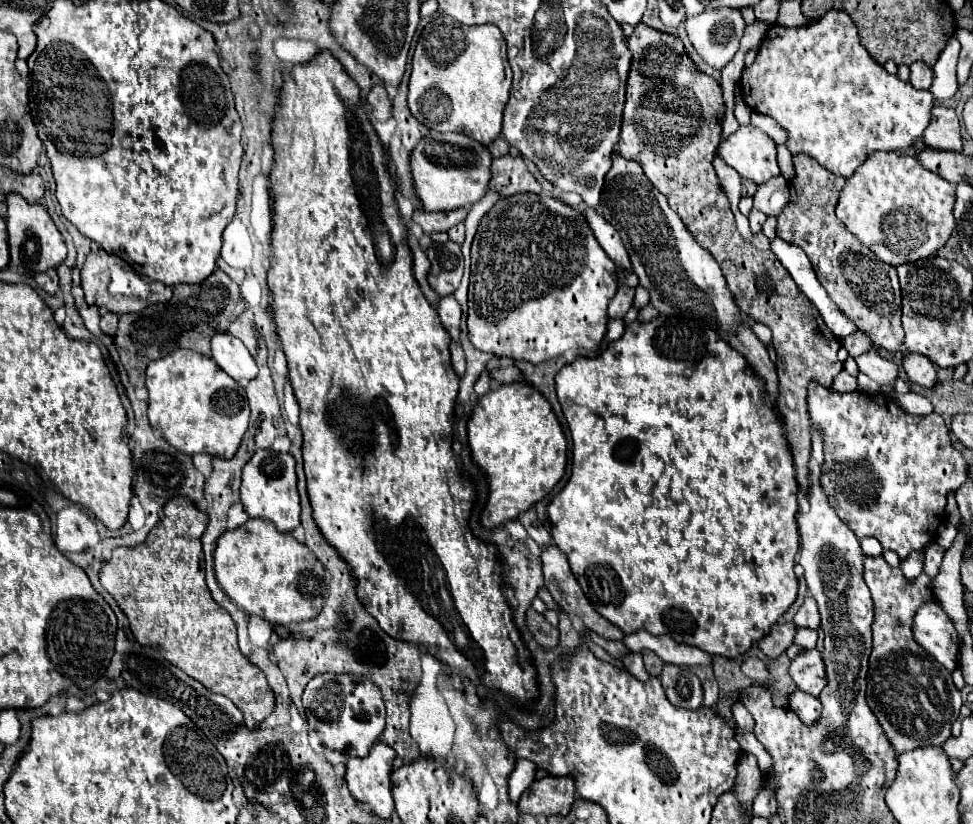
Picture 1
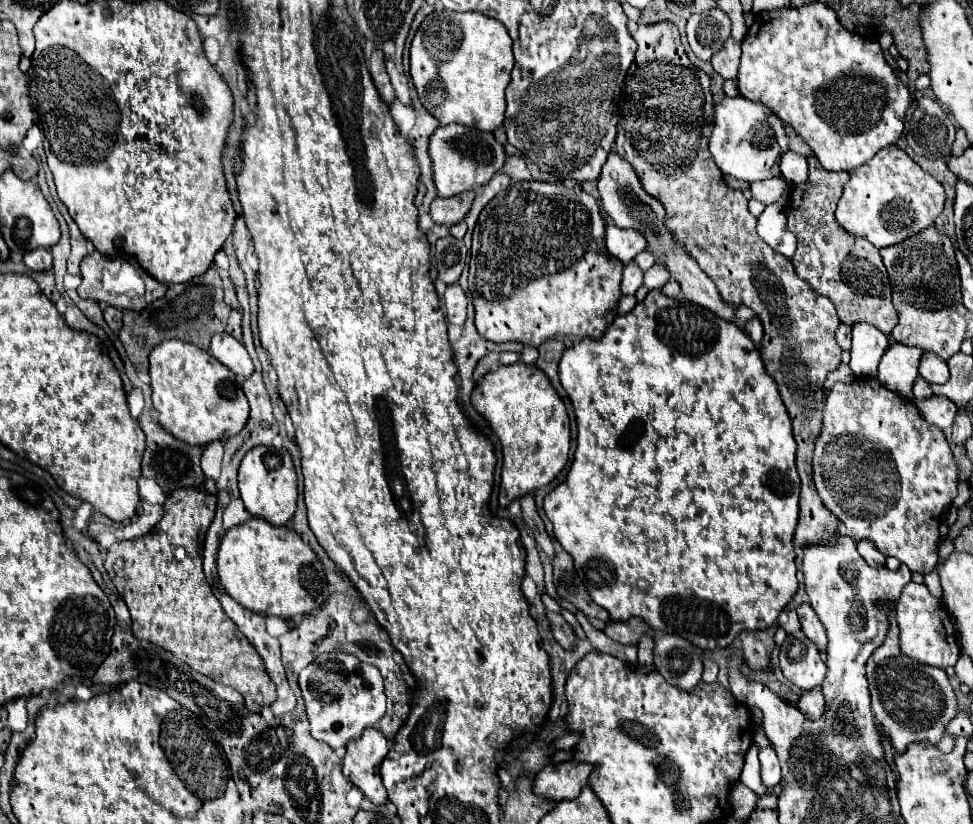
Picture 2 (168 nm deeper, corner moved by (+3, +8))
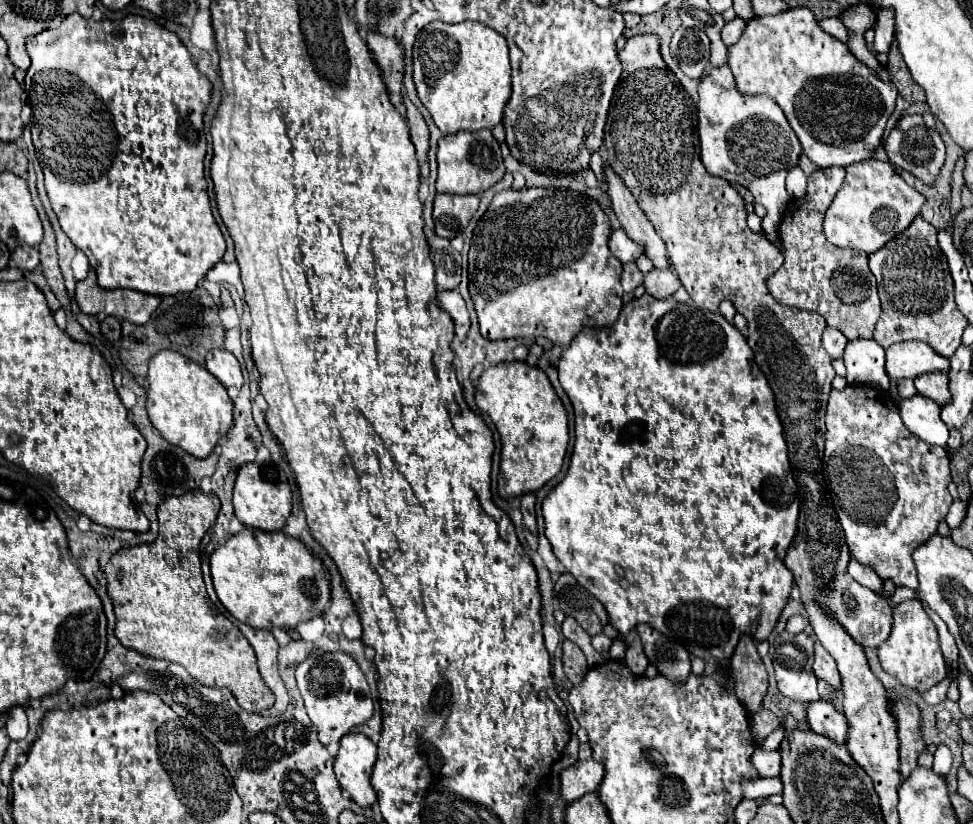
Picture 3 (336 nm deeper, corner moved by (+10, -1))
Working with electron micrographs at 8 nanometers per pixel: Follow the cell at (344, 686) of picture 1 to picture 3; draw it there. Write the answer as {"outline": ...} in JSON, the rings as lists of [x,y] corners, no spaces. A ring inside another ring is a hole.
{"outline":[[[344,652],[308,656],[296,668],[296,682],[306,704],[306,712],[312,724],[318,728],[318,738],[322,744],[338,742],[354,726],[372,718],[374,702],[370,686],[356,660]]]}

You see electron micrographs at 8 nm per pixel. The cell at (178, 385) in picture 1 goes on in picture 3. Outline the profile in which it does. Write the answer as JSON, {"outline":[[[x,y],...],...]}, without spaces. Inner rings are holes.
{"outline":[[[162,350],[150,360],[148,370],[148,416],[152,426],[162,434],[162,438],[174,446],[180,446],[194,458],[206,458],[212,454],[214,446],[222,436],[228,434],[232,426],[232,400],[228,392],[208,370],[186,356]]]}

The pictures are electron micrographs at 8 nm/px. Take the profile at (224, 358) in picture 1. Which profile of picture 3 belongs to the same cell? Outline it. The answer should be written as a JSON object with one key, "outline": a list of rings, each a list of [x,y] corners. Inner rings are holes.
{"outline":[[[224,348],[220,350],[210,350],[206,354],[206,368],[208,372],[212,372],[226,388],[242,386],[242,370],[240,370],[240,362],[236,360],[236,356]]]}

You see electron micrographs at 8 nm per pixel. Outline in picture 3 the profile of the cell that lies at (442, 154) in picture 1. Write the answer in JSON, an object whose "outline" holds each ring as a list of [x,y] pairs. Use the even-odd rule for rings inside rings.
{"outline":[[[464,130],[452,136],[444,136],[438,146],[438,180],[436,190],[448,194],[482,194],[492,188],[504,176],[504,160],[500,144],[490,130]]]}

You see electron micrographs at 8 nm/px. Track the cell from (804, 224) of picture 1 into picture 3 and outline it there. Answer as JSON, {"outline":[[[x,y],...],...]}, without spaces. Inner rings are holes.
{"outline":[[[830,166],[816,170],[808,176],[806,196],[790,200],[788,210],[778,226],[780,242],[784,244],[784,264],[776,274],[766,278],[766,286],[776,302],[792,308],[804,308],[824,316],[826,324],[838,328],[848,340],[872,338],[874,324],[878,322],[882,308],[876,292],[876,278],[868,268],[868,256],[864,252],[836,248],[822,234],[822,218],[832,198],[844,182],[844,168]]]}

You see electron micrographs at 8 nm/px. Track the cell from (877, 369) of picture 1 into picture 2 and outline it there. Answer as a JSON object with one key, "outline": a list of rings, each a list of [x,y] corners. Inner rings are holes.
{"outline":[[[899,343],[887,347],[887,353],[883,353],[883,361],[879,361],[877,379],[883,381],[887,389],[909,399],[913,381],[917,379],[917,365],[921,355],[923,351],[917,347],[907,347]]]}

